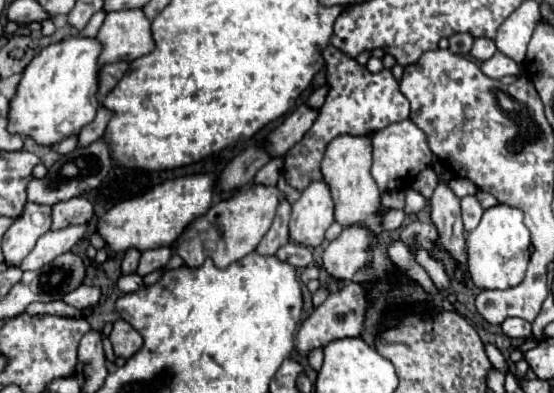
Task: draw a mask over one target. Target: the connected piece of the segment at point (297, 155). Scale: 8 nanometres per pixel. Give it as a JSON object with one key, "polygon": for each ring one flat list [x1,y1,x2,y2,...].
{"polygon":[[327,46,323,50,323,58,327,62,327,82,331,86,325,104,319,108,319,116,311,130,285,154,283,176,287,184,303,192,313,180,321,180,321,158,325,146,339,134,373,134,393,122,401,122,409,118,409,100,401,94,397,80,389,70,379,74,371,74,365,66,361,66,355,58,337,50,335,46]]}

